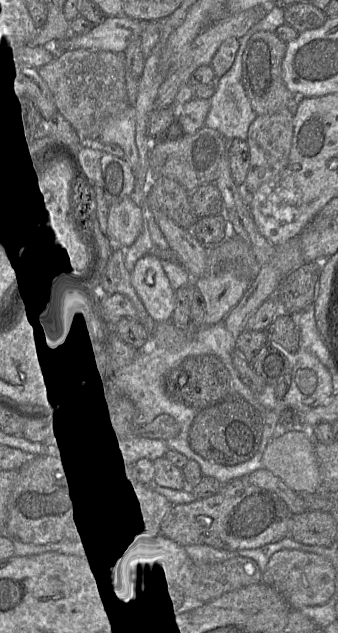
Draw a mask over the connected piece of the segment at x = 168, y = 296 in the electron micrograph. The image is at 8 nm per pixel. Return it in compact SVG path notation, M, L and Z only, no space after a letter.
M154 254L140 258L131 274L131 284L146 314L155 323L171 323L175 308L175 290Z

